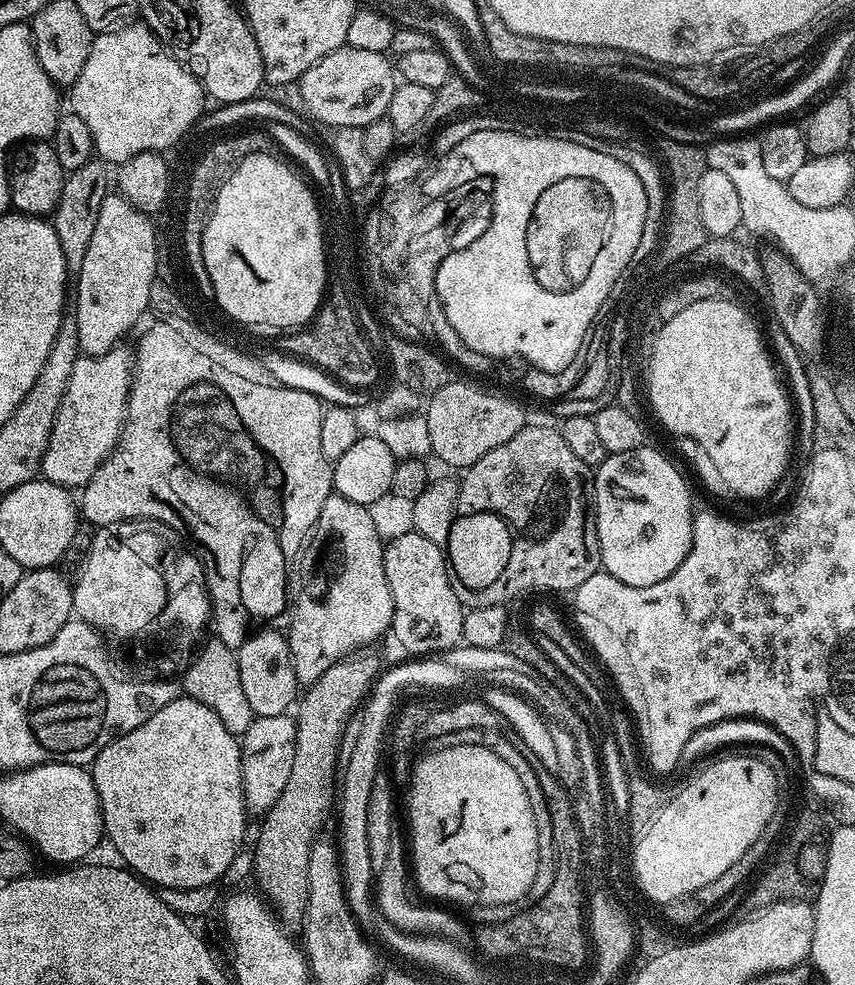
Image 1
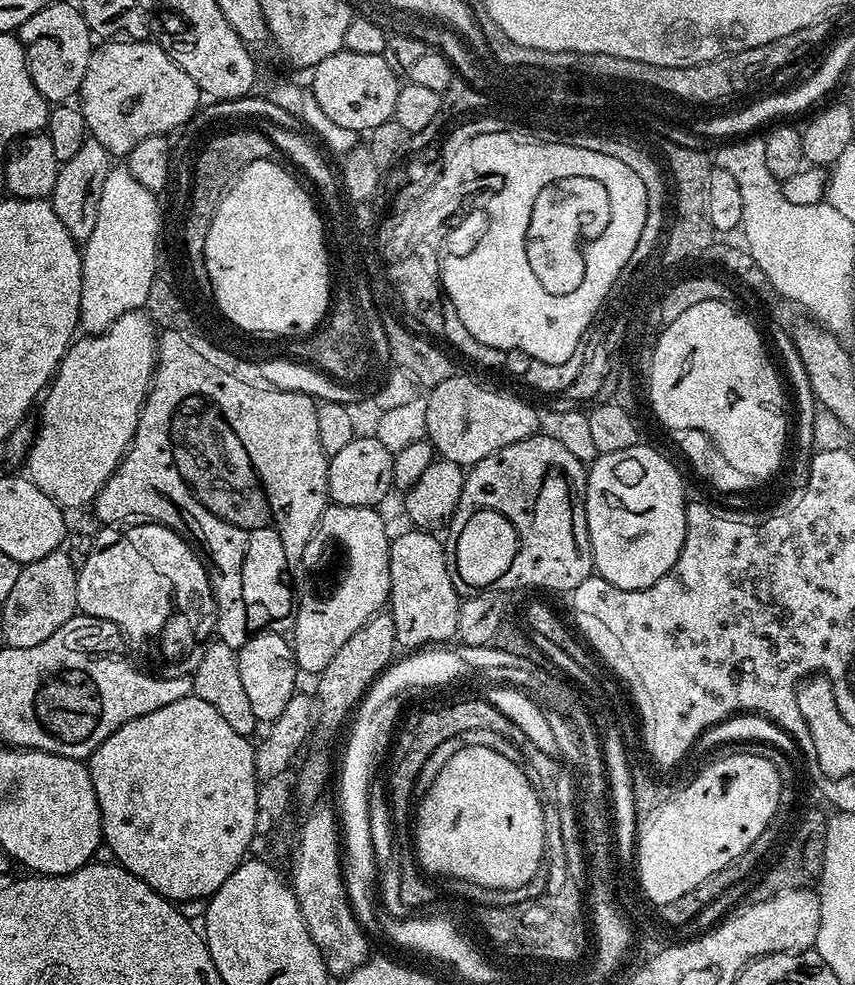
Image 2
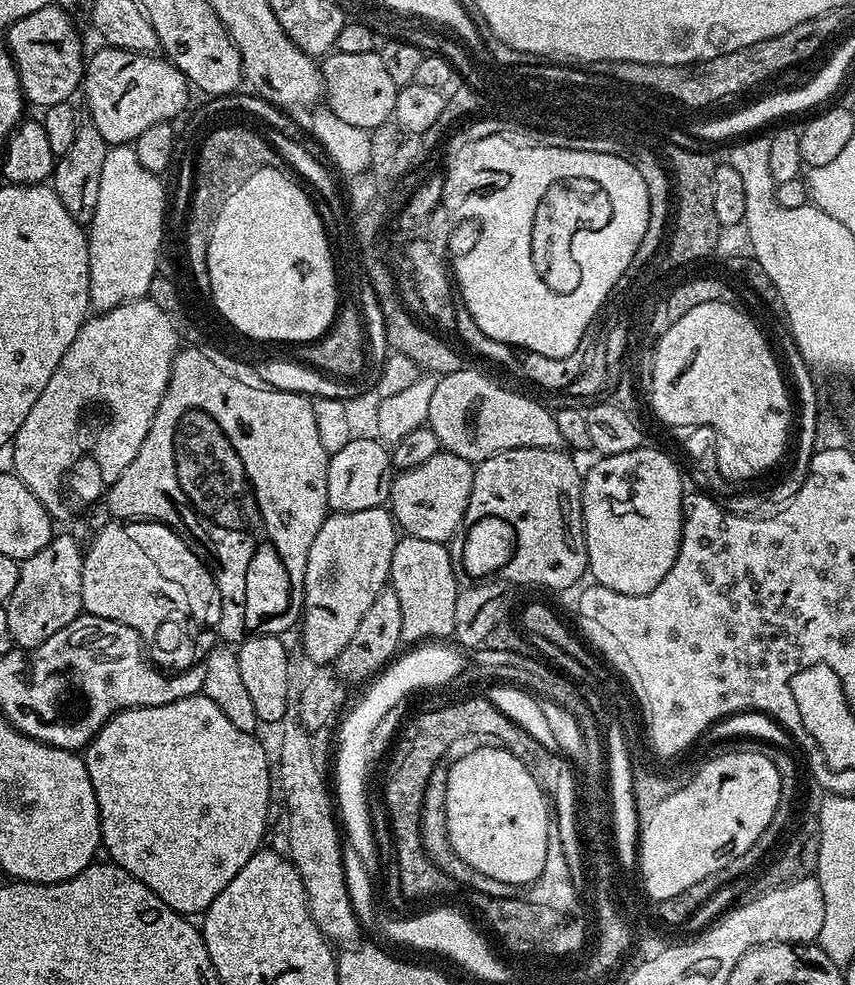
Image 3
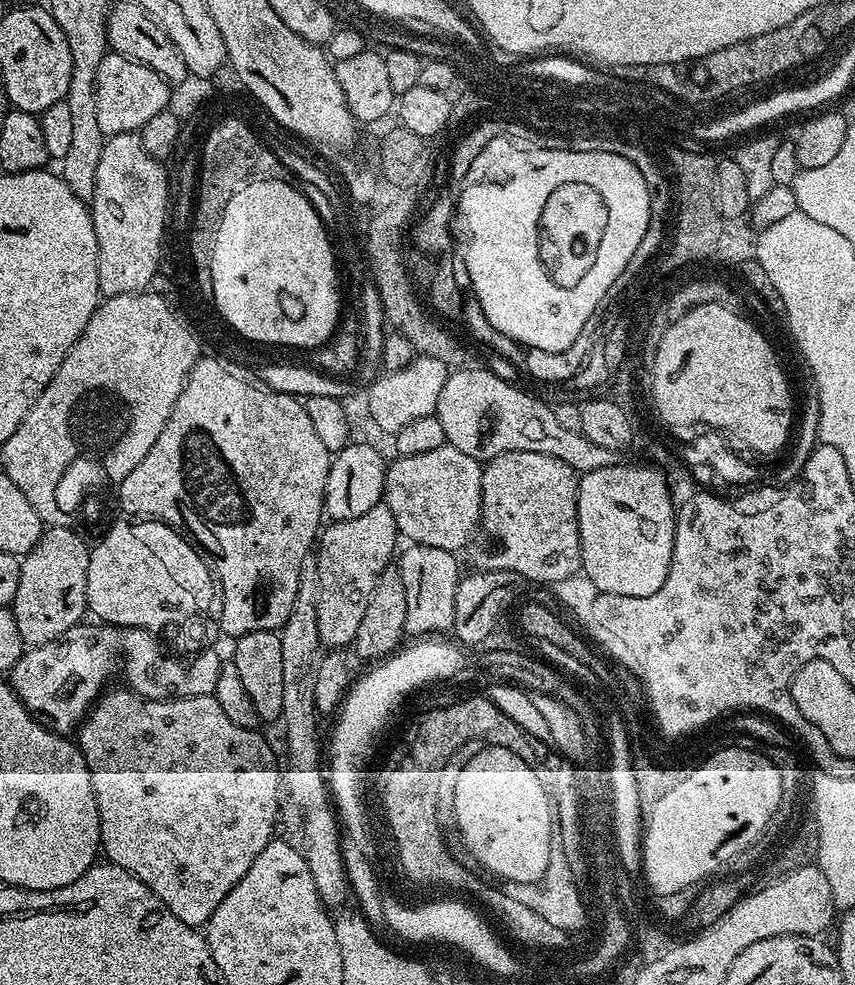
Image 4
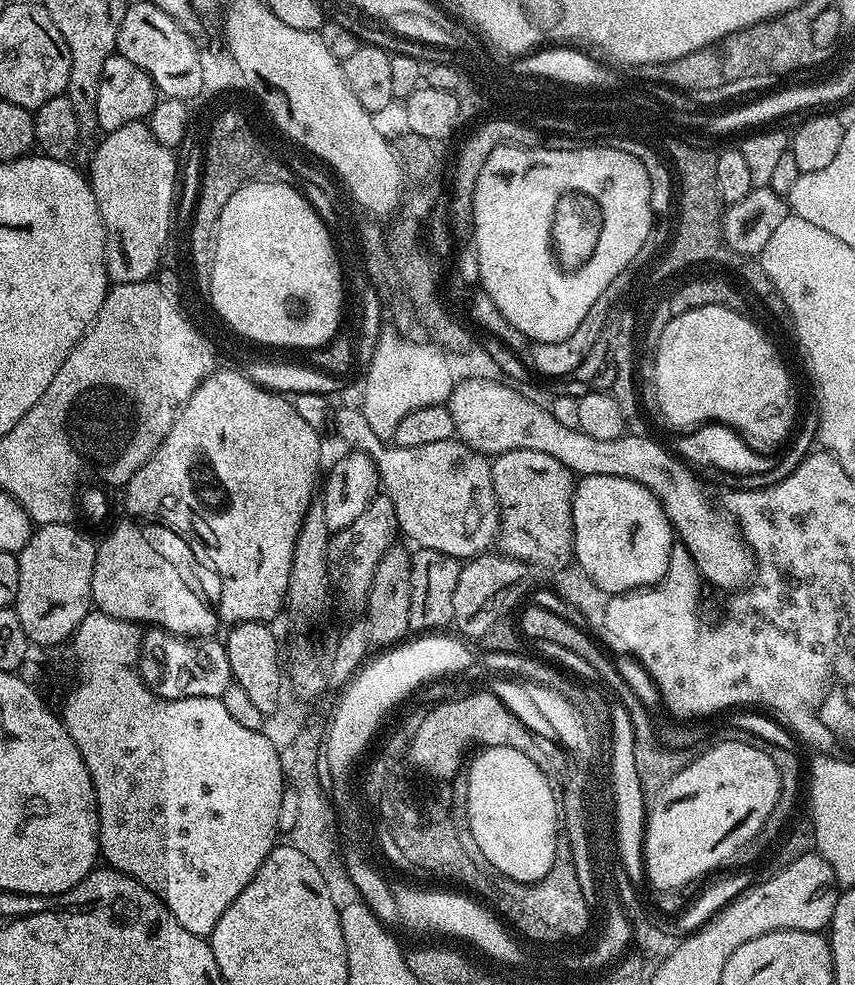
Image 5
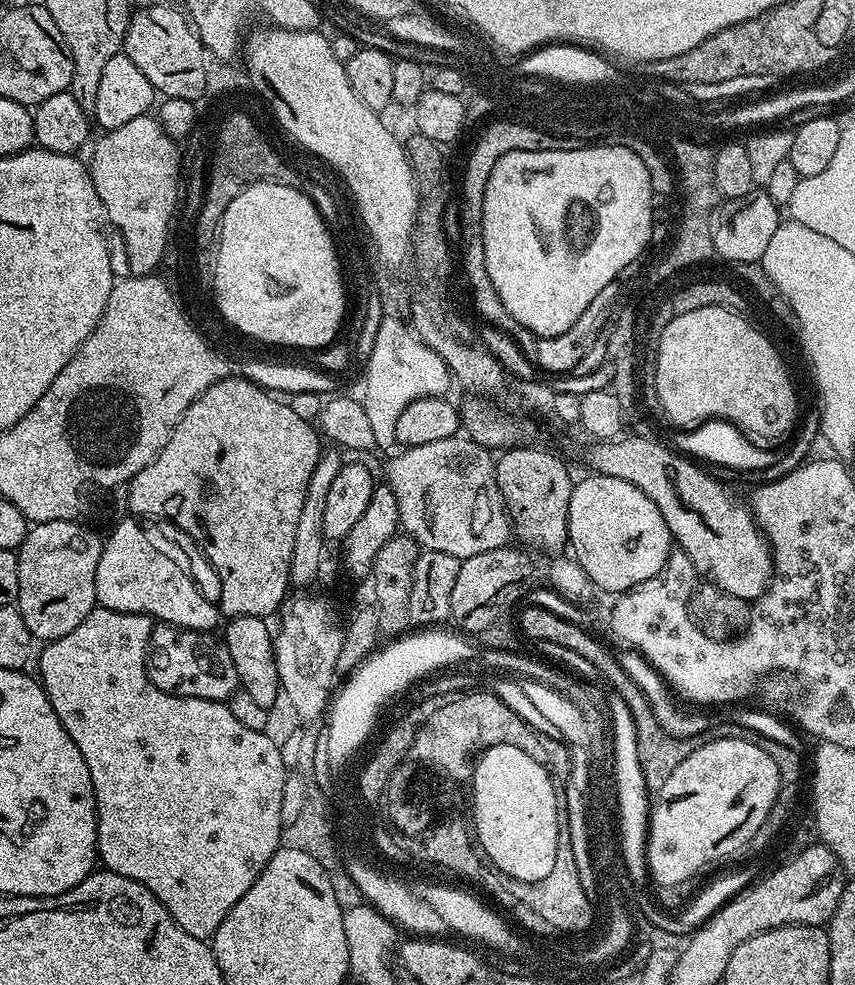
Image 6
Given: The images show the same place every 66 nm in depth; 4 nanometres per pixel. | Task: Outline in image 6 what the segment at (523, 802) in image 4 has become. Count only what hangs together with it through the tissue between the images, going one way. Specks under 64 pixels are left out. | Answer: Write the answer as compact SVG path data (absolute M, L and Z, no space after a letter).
M498 745L479 753L471 769L471 784L470 794L474 798L479 847L483 855L488 855L494 862L492 864L506 875L526 882L538 882L550 874L557 849L555 796L558 788L552 784L546 769L517 746Z

